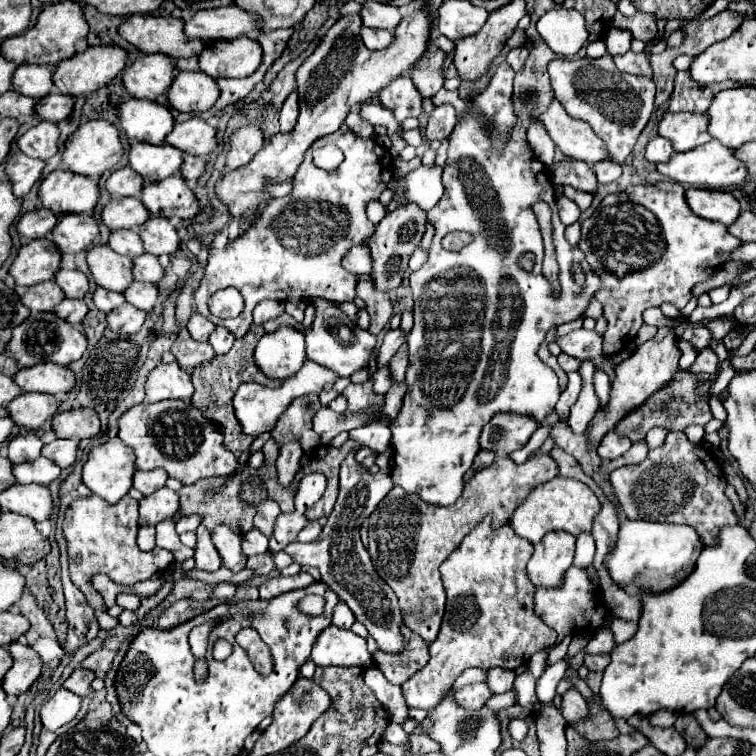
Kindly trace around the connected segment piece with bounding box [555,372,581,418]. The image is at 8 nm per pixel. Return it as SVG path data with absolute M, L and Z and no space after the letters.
M571 372L569 374L569 384L561 392L561 398L559 398L557 408L555 408L561 418L567 418L569 416L569 408L577 402L579 392L581 392L581 376L579 376L579 372Z

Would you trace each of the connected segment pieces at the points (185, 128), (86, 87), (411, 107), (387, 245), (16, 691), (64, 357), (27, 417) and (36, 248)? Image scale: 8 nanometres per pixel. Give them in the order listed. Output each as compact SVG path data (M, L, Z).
M193 116L181 124L175 124L165 142L185 154L205 158L217 148L217 130L209 126L201 116Z
M89 46L85 52L75 54L69 60L61 60L55 66L53 82L61 94L69 96L87 96L107 84L127 66L127 50L119 46Z
M409 74L399 76L387 88L383 88L379 92L379 102L389 108L399 122L407 118L417 118L421 114L421 94Z
M405 202L399 204L397 210L389 212L375 228L375 234L369 240L369 248L371 248L371 256L373 256L373 284L377 286L377 290L395 290L405 272L407 272L407 262L413 254L413 250L421 244L421 238L425 234L425 222L427 222L427 212L421 210L417 204L413 202Z
M21 640L13 642L9 646L9 652L13 658L13 666L3 680L3 690L9 696L21 696L41 676L41 658L31 646Z
M31 312L31 316L13 328L13 338L5 348L5 354L21 360L17 364L21 364L21 368L29 368L41 362L55 362L61 366L69 366L71 362L79 360L87 350L87 334L73 326L67 324L65 320L59 320L59 316L55 316L55 312Z
M23 392L17 396L7 410L11 412L11 418L17 426L37 430L43 426L45 420L53 418L59 410L59 400L51 394L39 394L39 392Z
M47 238L31 240L21 246L17 258L13 260L9 274L19 286L35 286L45 282L45 278L55 278L55 272L61 266L61 252Z

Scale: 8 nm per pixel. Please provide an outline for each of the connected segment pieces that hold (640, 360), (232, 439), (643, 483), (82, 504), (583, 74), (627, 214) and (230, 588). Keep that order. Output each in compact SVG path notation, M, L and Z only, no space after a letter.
M659 328L655 338L641 344L627 360L617 364L615 366L617 376L611 384L611 398L605 406L601 406L597 410L595 418L589 422L589 426L585 430L587 440L599 442L607 432L611 432L615 428L615 424L619 420L623 420L623 416L627 416L627 412L633 412L635 408L639 408L639 404L643 404L643 400L647 400L651 394L661 390L677 372L679 356L681 356L681 352L679 352L677 342L675 342L675 332L671 328Z
M251 324L249 332L243 336L243 338L237 338L231 352L223 354L223 356L215 356L211 362L203 362L201 366L197 366L193 370L193 388L195 388L195 394L191 398L191 404L195 404L195 408L199 408L203 412L203 416L207 416L207 420L211 420L215 426L221 428L223 436L225 436L225 448L229 452L235 454L237 462L247 462L249 458L249 446L251 442L255 440L253 436L247 436L247 434L241 434L241 426L237 424L237 418L233 414L233 406L231 406L231 398L237 390L237 386L241 382L259 382L263 386L271 386L271 388L277 388L281 386L281 382L277 380L269 380L267 376L263 376L263 372L255 366L255 360L253 360L253 350L259 342L259 338L265 334L265 330L261 326L255 326Z
M669 432L663 446L649 450L647 458L635 466L623 466L611 472L611 484L619 498L619 504L629 520L651 520L651 522L669 522L669 524L687 524L697 530L703 544L715 544L717 532L723 526L739 524L733 502L725 496L727 480L723 476L721 464L713 452L707 452L701 444L687 440L683 432Z
M91 494L87 498L77 498L71 502L65 512L63 532L69 542L69 574L73 584L85 594L87 604L97 612L107 612L109 608L103 604L103 596L93 588L91 580L95 574L107 574L113 582L123 586L133 586L137 582L145 582L155 574L167 572L173 564L173 552L163 548L153 548L149 552L139 550L135 542L138 525L139 502L131 496L121 498L117 504L107 504L103 498Z
M605 54L599 60L579 58L579 60L563 60L555 58L549 64L551 86L555 98L563 104L563 108L573 118L581 118L591 124L593 132L605 140L611 160L623 164L631 154L637 136L649 122L655 110L655 84L651 78L623 74L613 64L613 58Z
M673 180L631 186L619 194L609 194L603 198L593 216L587 218L581 226L583 230L579 248L585 252L587 262L603 280L603 288L599 294L595 294L595 298L603 304L605 310L603 316L607 320L607 330L603 334L603 348L611 356L625 350L633 342L643 324L643 310L661 306L663 302L669 302L679 310L685 308L685 304L693 298L693 288L701 282L707 282L715 268L729 262L731 254L743 244L739 238L729 234L725 224L697 216L685 200L685 188Z
M217 584L215 586L215 590L213 590L213 596L217 598L217 600L221 600L221 602L229 602L229 600L233 600L233 596L235 596L235 586L233 584Z

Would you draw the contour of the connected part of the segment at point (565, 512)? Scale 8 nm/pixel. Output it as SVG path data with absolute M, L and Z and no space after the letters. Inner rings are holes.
M555 476L553 480L539 484L527 496L527 500L513 512L511 524L513 524L513 530L521 538L537 544L539 540L543 540L543 536L547 532L563 530L563 532L569 532L573 536L579 536L581 532L591 532L593 520L599 514L599 510L601 510L601 502L587 484L583 484L579 480Z

